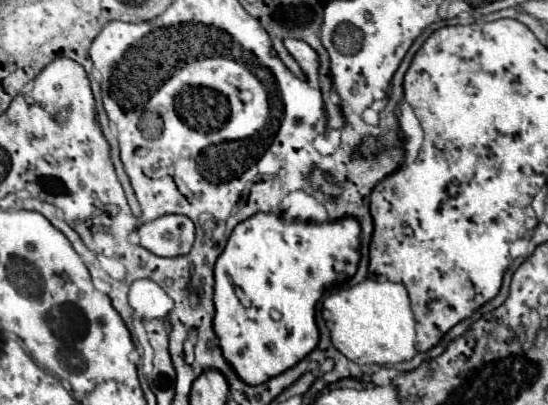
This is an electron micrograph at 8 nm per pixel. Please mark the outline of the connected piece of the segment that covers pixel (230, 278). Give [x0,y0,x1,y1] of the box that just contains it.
[214,214,360,384]

